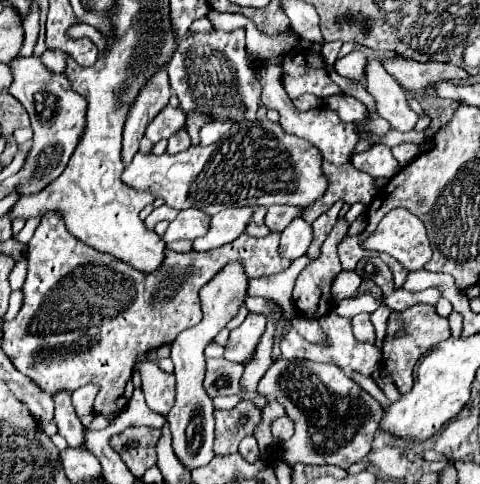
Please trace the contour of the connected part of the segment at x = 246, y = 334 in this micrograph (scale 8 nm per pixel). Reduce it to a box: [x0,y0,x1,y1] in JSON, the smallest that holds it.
[225,312,265,364]

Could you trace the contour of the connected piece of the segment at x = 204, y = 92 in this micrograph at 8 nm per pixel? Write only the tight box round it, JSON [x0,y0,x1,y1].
[167,28,261,122]

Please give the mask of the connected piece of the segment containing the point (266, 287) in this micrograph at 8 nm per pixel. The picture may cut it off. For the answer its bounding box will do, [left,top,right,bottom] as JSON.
[247,254,313,320]

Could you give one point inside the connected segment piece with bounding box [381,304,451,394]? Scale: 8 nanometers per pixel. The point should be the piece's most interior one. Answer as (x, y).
(411, 333)

